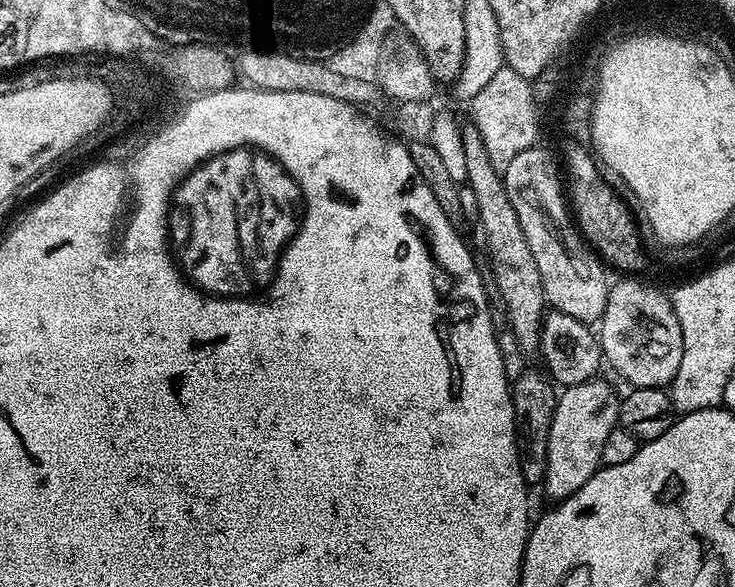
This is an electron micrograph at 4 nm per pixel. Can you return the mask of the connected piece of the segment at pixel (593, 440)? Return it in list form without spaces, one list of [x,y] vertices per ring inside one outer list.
[[[593,378],[564,388],[559,393],[554,410],[554,418],[550,422],[550,434],[548,435],[548,453],[546,454],[546,470],[544,471],[543,491],[546,490],[553,496],[553,501],[564,500],[570,494],[574,494],[594,473],[602,467],[602,445],[606,442],[610,430],[618,427],[620,419],[621,397],[601,378]]]

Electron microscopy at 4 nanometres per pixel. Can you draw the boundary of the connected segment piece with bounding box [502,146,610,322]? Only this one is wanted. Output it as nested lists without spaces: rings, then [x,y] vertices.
[[[540,147],[522,150],[509,164],[503,165],[506,194],[510,194],[510,203],[514,206],[514,214],[518,214],[522,234],[526,234],[526,246],[530,246],[530,254],[534,254],[545,301],[555,311],[570,314],[570,318],[596,322],[604,315],[608,301],[610,279],[604,273],[606,264],[581,235],[570,211],[566,184],[564,180],[560,181],[561,161],[556,161]]]

